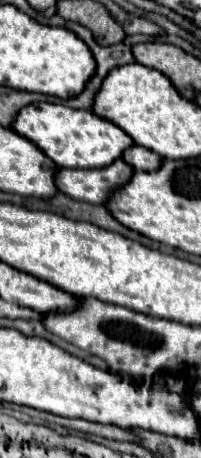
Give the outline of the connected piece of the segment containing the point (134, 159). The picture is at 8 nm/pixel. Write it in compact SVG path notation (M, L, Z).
M132 145L130 149L124 151L122 155L126 159L126 163L130 163L136 171L154 171L156 167L160 167L162 163L162 157L146 147L140 147L140 145Z

